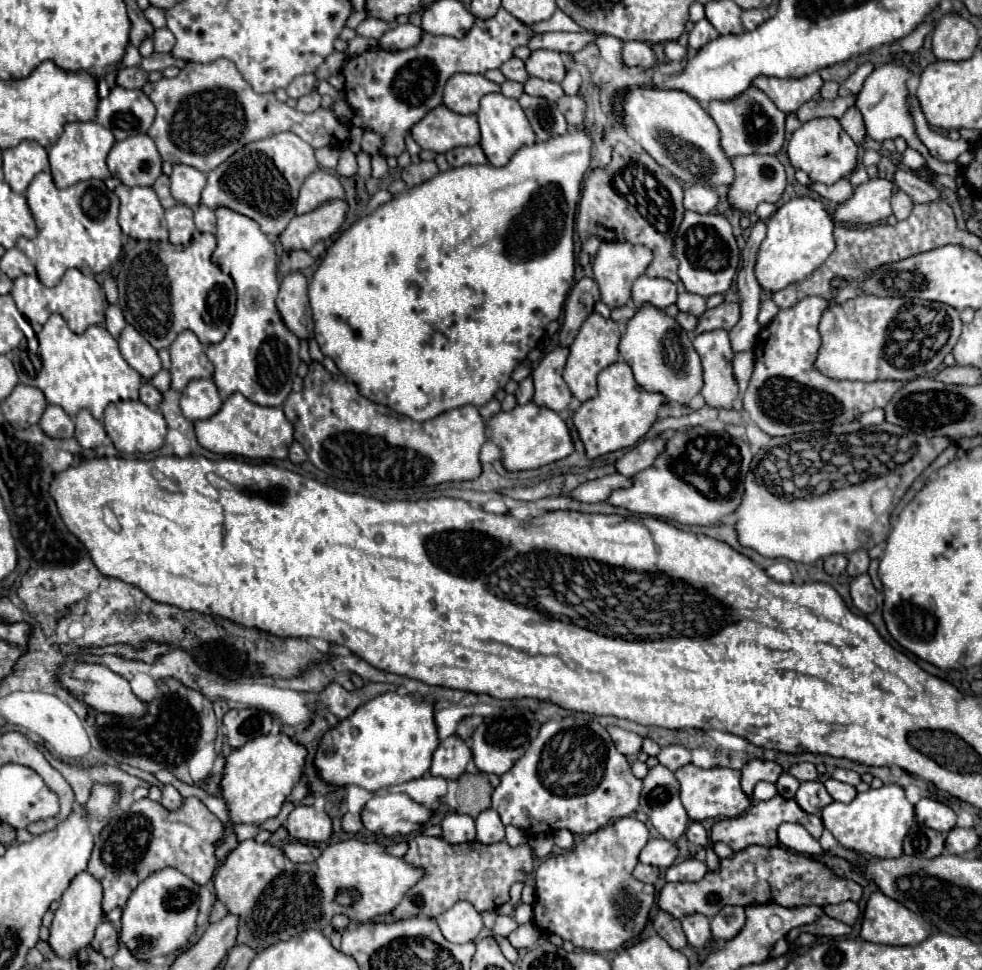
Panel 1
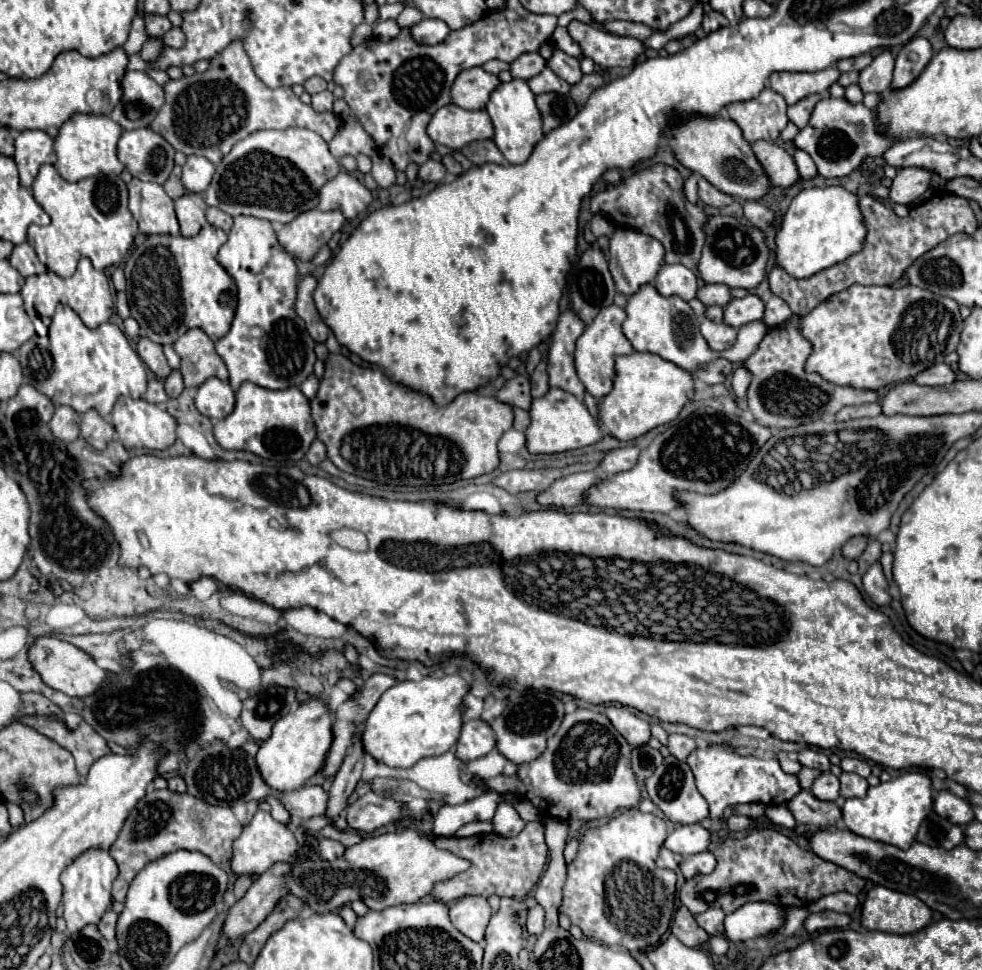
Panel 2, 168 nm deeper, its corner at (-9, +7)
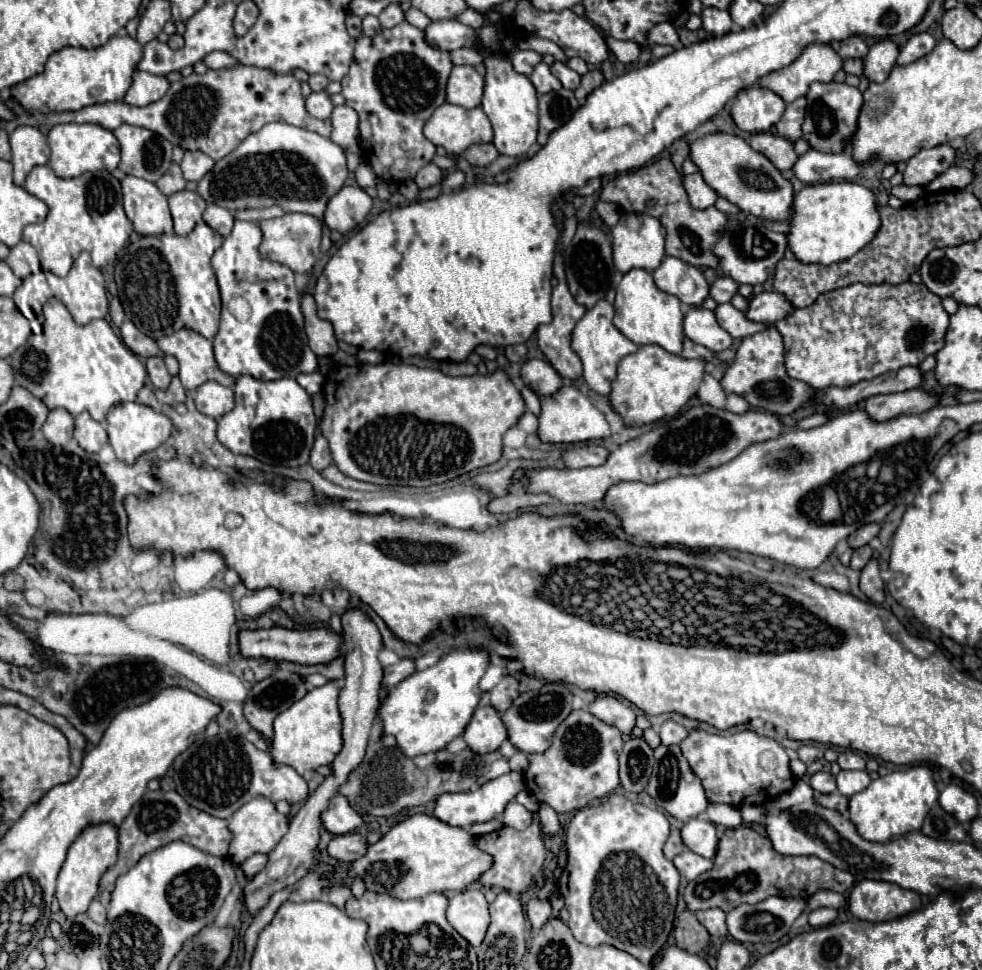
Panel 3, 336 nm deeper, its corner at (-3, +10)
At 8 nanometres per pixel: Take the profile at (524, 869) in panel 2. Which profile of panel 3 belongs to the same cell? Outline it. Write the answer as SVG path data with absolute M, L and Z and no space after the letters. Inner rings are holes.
M537 815L533 817L533 823L523 831L517 831L513 827L501 827L493 833L475 837L473 843L481 851L487 851L493 857L493 867L479 877L479 883L485 889L499 889L499 891L505 889L505 891L511 891L513 895L519 895L533 887L533 877L541 871L545 861L545 845L541 839L541 827L539 827Z

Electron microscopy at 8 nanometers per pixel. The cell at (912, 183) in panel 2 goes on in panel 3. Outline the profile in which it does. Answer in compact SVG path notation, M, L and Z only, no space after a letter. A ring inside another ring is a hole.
M937 145L933 149L923 149L911 159L903 171L903 185L921 185L931 183L939 173L947 171L953 165L955 149L949 145Z

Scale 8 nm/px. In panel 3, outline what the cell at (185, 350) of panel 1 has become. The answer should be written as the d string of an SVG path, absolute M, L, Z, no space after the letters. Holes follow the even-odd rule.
M179 329L169 337L161 337L157 341L163 353L177 357L179 361L179 379L185 389L197 389L201 383L213 379L221 385L233 385L235 379L223 373L215 359L211 343L191 329Z

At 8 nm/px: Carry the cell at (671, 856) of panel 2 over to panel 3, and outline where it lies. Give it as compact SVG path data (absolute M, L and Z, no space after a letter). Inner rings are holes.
M671 833L669 839L667 839L667 843L665 843L665 847L663 847L663 855L667 855L667 859L673 859L675 855L679 855L683 851L685 851L685 847L681 843L679 833Z

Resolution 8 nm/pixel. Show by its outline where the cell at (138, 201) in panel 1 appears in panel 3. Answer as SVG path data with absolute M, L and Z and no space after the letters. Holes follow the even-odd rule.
M127 175L121 181L125 213L139 235L171 235L173 221L167 207L167 197L155 183Z

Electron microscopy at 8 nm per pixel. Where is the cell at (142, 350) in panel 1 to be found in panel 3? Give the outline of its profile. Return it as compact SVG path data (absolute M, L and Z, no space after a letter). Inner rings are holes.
M153 355L153 357L147 357L147 359L145 359L145 367L147 367L149 379L151 379L151 383L153 383L155 387L165 389L165 387L169 385L171 375L169 375L169 371L167 371L167 367L165 367L165 363L163 363L161 357L155 357L155 355Z

